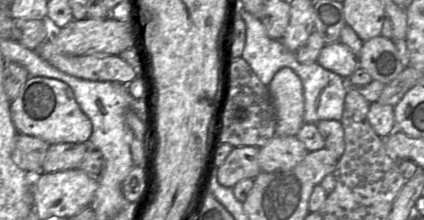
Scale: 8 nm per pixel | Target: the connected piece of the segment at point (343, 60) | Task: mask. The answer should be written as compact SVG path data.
M341 42L325 44L317 63L348 80L359 67L356 55Z

